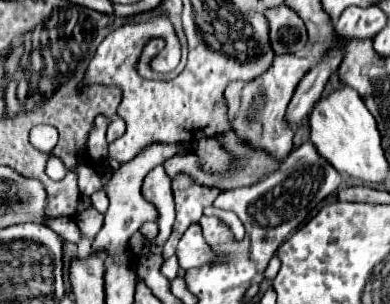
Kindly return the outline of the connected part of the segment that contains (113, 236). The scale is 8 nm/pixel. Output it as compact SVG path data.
M152 144L152 148L142 148L140 156L136 156L136 158L132 158L130 162L122 164L120 170L112 174L112 180L108 182L106 192L104 192L104 190L96 190L96 192L90 196L92 206L94 206L96 210L100 210L102 214L106 212L106 208L108 208L108 198L110 198L110 208L108 208L108 212L106 212L104 226L102 226L102 230L98 232L98 236L96 236L94 244L92 244L92 250L94 250L94 252L110 252L110 254L120 252L122 248L126 248L128 238L130 238L144 222L148 222L148 220L152 220L152 218L156 220L156 208L154 208L150 202L144 200L144 196L140 194L140 186L142 186L144 176L146 176L154 166L158 166L158 164L162 164L166 158L174 156L174 154L178 152L178 148L180 148L178 144Z

